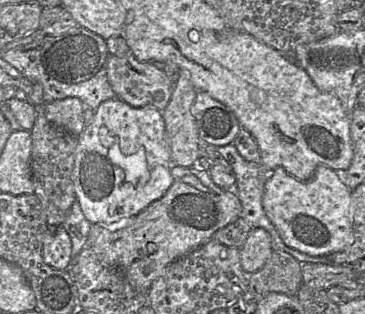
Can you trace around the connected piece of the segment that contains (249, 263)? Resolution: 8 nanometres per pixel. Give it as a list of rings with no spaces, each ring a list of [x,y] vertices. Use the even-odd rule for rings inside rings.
[[[263,228],[252,229],[240,248],[240,262],[243,271],[248,275],[259,271],[269,260],[273,251],[270,234]]]

